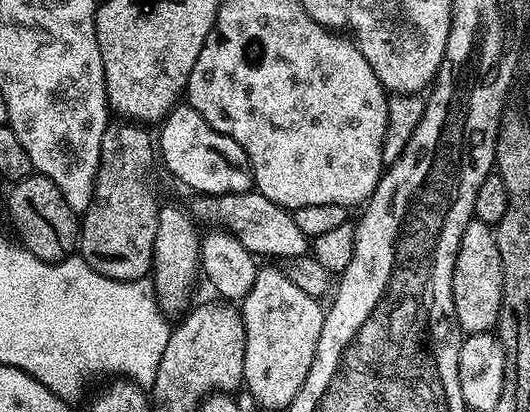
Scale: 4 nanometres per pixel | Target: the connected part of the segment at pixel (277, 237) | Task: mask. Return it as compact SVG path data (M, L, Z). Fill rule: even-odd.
M257 189L244 193L228 193L227 195L199 194L191 201L189 210L193 218L206 229L217 229L240 241L244 249L248 249L255 257L262 255L282 255L288 260L294 255L305 255L308 251L308 236L296 229L293 214L286 208L268 201Z

